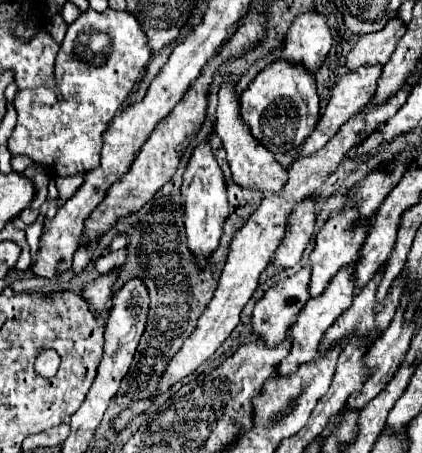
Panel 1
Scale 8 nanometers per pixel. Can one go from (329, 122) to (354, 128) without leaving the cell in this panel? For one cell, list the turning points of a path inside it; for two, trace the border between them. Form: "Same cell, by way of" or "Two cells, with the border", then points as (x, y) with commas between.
Two cells, with the border (298, 158), (309, 156), (323, 148), (326, 142), (333, 138), (335, 133), (352, 116), (362, 111)

